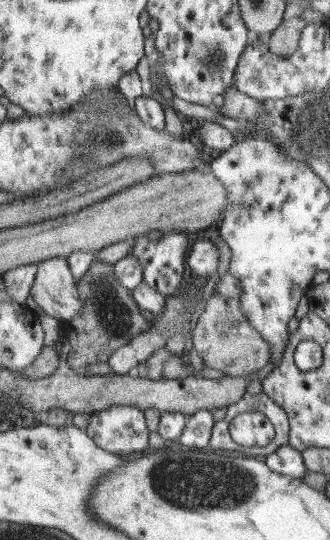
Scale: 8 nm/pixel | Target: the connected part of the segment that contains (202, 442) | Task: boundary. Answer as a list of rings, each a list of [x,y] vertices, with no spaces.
[[[211,410],[197,411],[188,417],[187,425],[179,441],[189,449],[209,450],[214,422],[214,415],[212,415]]]

